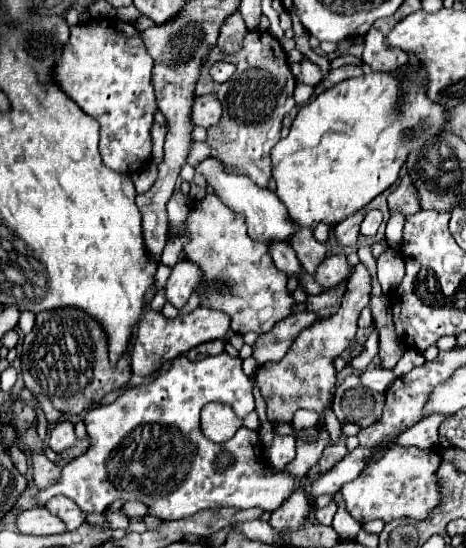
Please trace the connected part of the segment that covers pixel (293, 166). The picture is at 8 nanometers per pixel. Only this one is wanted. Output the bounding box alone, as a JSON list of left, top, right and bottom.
[270,64,450,228]

